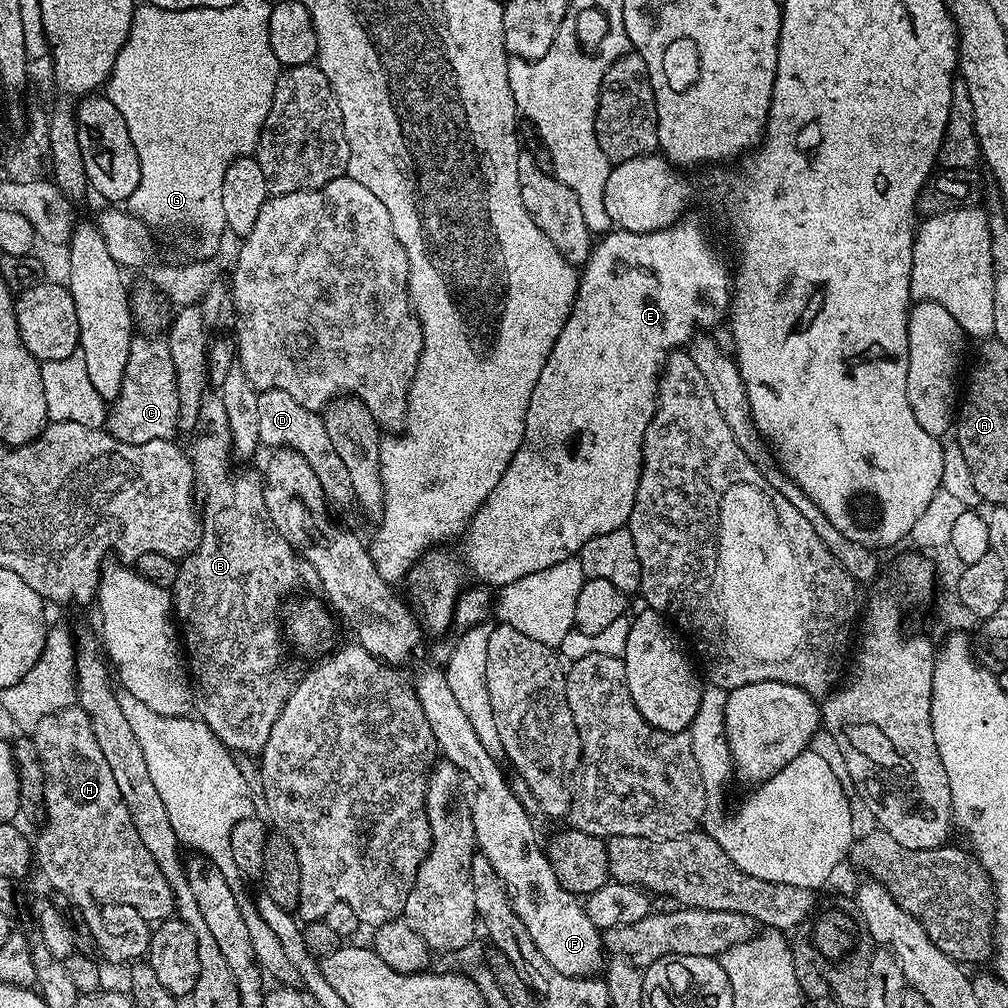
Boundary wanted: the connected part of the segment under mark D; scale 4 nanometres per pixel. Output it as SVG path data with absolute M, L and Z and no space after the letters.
M266 390L258 398L258 434L261 445L269 444L272 450L289 448L306 458L318 482L322 482L324 496L333 509L353 507L354 486L350 482L350 470L346 470L342 458L338 458L338 450L330 443L321 413L306 410L306 406L286 394L286 390Z

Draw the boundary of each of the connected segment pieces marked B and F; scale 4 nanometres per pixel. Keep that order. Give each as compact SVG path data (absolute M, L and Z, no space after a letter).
M208 390L202 398L199 427L204 428L204 433L190 448L190 455L198 496L204 499L204 508L202 504L198 516L200 539L196 550L179 561L178 578L170 589L172 611L194 685L195 715L203 720L220 743L228 747L229 752L245 752L256 758L266 746L266 738L270 738L270 730L274 730L274 722L278 722L278 714L282 714L282 706L294 687L294 680L288 677L287 670L280 668L285 641L282 639L281 617L279 620L276 615L284 599L295 590L302 564L290 542L278 534L278 526L274 526L270 510L266 510L261 473L240 472L232 476L232 468L228 465L228 456L232 452L230 422L226 422L226 406L222 406L222 398L215 391Z
M438 667L424 668L414 676L414 687L418 702L422 702L422 710L426 713L426 722L430 722L430 730L434 730L436 747L443 759L449 760L461 777L472 789L467 789L466 799L472 811L474 822L474 834L476 835L476 847L479 855L482 855L494 866L494 874L502 878L502 882L508 887L508 897L512 903L512 909L522 918L522 926L526 926L526 934L530 934L530 942L538 946L538 954L558 970L558 974L567 976L583 976L596 978L601 975L606 964L606 952L602 947L602 932L590 922L587 907L570 890L558 882L558 874L554 874L554 866L548 860L548 853L536 841L536 828L532 825L529 809L522 806L522 802L512 790L509 777L504 777L504 772L499 768L497 757L488 753L478 742L478 734L474 734L474 726L470 726L466 714L458 706L454 693L446 682L443 671Z

